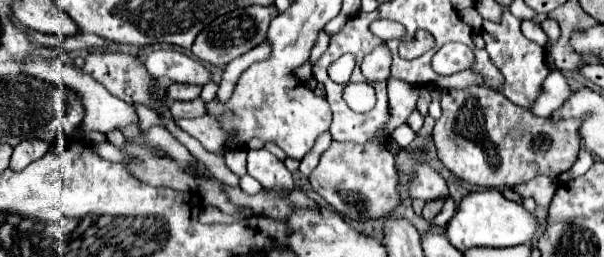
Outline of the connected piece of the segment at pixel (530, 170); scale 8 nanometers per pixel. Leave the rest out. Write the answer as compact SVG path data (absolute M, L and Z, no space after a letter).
M472 85L472 89L448 89L442 93L442 117L434 125L434 143L440 161L462 181L478 187L510 187L516 183L526 183L532 177L548 175L558 177L568 171L578 159L580 139L576 135L580 119L548 121L534 117L528 109L512 105L504 95L494 93L494 89L484 89L484 85Z

